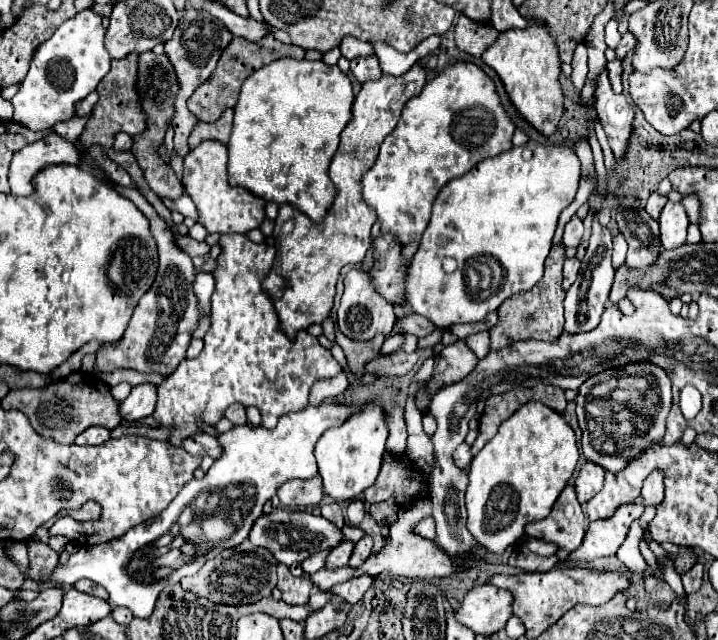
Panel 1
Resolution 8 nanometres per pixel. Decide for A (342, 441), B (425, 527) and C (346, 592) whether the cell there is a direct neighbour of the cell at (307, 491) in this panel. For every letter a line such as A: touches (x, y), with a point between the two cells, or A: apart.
A: touches (321, 483)
B: apart
C: apart

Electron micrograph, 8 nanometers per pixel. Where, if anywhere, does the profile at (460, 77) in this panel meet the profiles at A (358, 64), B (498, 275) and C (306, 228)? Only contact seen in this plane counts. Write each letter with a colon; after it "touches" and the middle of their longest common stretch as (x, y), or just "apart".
A: apart
B: touches (455, 178)
C: touches (378, 153)

